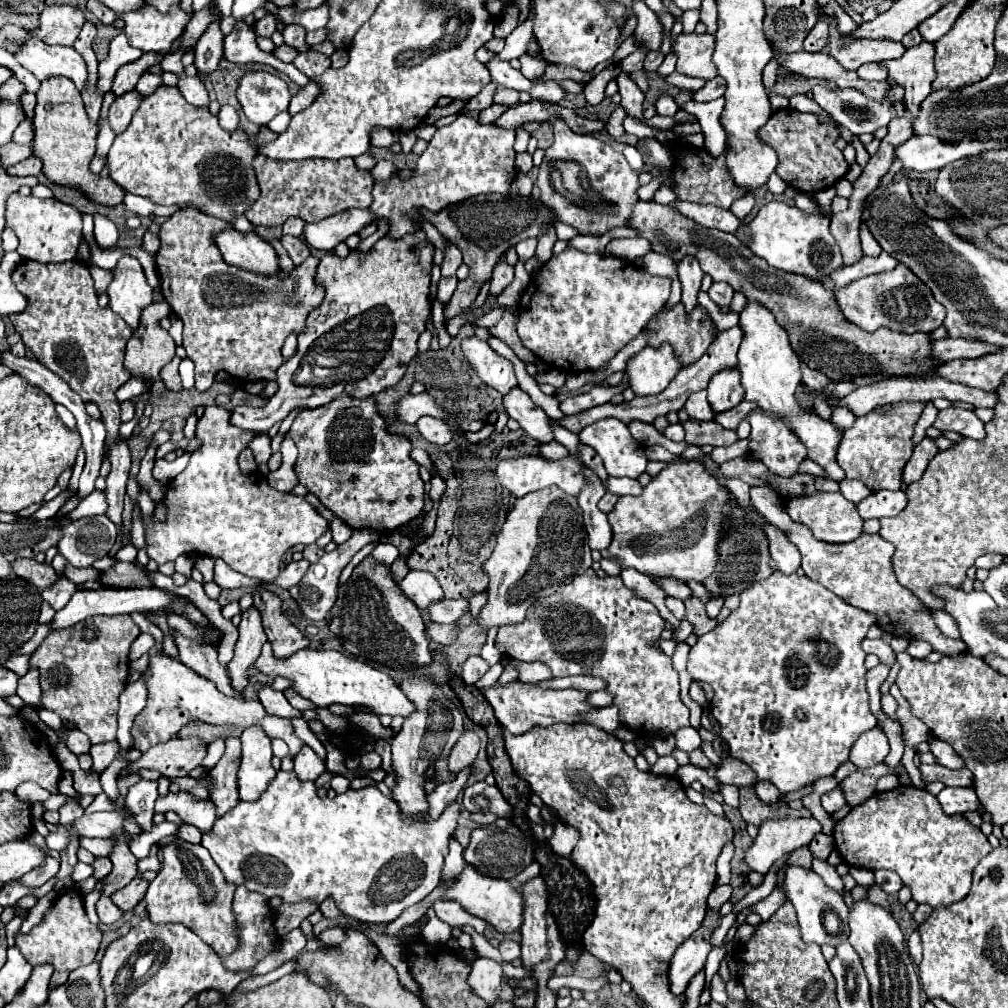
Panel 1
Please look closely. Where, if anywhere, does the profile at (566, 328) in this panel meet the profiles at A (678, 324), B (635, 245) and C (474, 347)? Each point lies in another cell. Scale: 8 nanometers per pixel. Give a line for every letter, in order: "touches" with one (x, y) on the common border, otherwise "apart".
A: touches (650, 319)
B: touches (619, 257)
C: apart

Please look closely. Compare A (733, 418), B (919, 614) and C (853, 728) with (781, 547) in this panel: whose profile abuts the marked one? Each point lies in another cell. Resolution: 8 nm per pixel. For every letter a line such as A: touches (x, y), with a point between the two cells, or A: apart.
A: apart
B: touches (787, 539)
C: touches (785, 573)

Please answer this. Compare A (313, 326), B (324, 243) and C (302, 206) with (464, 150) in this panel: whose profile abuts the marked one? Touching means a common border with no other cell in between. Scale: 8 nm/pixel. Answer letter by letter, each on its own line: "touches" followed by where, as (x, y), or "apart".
A: touches (403, 236)
B: touches (371, 213)
C: touches (371, 195)

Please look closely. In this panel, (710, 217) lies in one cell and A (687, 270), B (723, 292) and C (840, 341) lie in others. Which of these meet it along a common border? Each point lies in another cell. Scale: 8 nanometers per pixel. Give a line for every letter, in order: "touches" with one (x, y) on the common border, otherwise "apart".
A: apart
B: apart
C: touches (698, 223)

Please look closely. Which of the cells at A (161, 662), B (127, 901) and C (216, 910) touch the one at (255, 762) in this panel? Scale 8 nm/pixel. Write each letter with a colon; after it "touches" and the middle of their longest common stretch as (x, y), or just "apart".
A: touches (261, 729)
B: apart
C: apart

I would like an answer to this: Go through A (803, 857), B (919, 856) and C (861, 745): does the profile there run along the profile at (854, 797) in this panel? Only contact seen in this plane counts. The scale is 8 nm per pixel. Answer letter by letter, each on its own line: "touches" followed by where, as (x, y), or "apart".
A: apart
B: touches (865, 800)
C: touches (870, 767)

